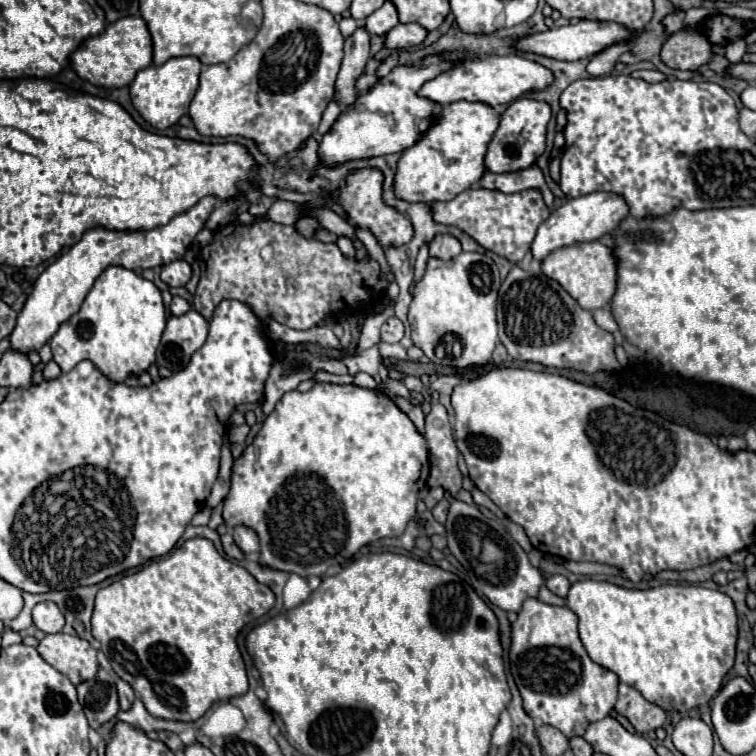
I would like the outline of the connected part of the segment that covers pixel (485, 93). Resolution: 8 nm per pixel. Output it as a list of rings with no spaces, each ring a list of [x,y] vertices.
[[[489,55],[489,57],[477,57],[465,63],[457,63],[451,71],[441,73],[433,81],[427,81],[421,87],[419,95],[429,97],[439,105],[449,105],[465,99],[465,101],[481,101],[499,107],[499,105],[509,105],[527,93],[545,91],[545,87],[549,87],[549,79],[553,79],[553,75],[549,75],[545,67],[533,63],[531,59],[519,55],[503,55],[503,57]]]

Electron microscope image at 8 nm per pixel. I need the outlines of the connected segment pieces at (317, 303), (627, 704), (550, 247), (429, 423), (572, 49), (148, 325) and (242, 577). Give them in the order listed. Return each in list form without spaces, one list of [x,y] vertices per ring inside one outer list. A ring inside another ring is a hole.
[[[233,221],[213,233],[213,241],[205,247],[207,255],[203,259],[203,273],[195,291],[193,307],[197,313],[201,313],[207,321],[213,319],[213,311],[217,309],[217,303],[225,299],[237,299],[245,303],[259,319],[275,319],[295,331],[307,331],[313,325],[323,323],[327,317],[337,315],[347,305],[349,307],[361,307],[371,301],[375,293],[375,283],[381,277],[379,265],[371,259],[365,261],[365,247],[361,243],[355,245],[357,257],[353,261],[345,259],[335,243],[321,243],[317,239],[305,239],[299,233],[295,233],[293,227],[275,223],[275,221],[261,221],[251,225],[241,225],[239,221]],[[271,245],[271,259],[265,261],[261,255],[263,247]]]
[[[625,683],[619,685],[619,699],[617,699],[615,711],[619,715],[627,717],[637,733],[647,733],[651,729],[659,729],[667,719],[667,715],[661,707],[645,701],[637,689],[633,689]]]
[[[589,193],[577,199],[569,199],[561,207],[557,207],[547,221],[539,225],[537,235],[531,243],[531,255],[535,261],[541,261],[545,259],[545,255],[551,255],[561,247],[569,247],[573,243],[599,241],[603,235],[613,233],[617,229],[617,223],[621,223],[621,219],[625,219],[627,215],[629,209],[625,201],[613,193]]]
[[[433,403],[431,413],[425,417],[425,437],[435,457],[435,465],[431,467],[427,485],[439,485],[453,497],[461,489],[461,471],[457,467],[459,451],[453,441],[453,429],[447,411],[441,403]]]
[[[579,21],[577,25],[555,27],[545,33],[537,33],[537,35],[525,35],[525,39],[521,39],[521,43],[517,43],[517,47],[521,47],[521,51],[533,51],[535,55],[545,55],[545,57],[559,59],[559,61],[577,61],[577,59],[591,57],[591,55],[599,53],[601,49],[605,49],[607,45],[621,41],[621,39],[629,39],[633,35],[637,35],[637,33],[627,31],[623,25],[617,25],[617,23]]]
[[[107,267],[93,283],[79,313],[75,313],[59,327],[59,331],[49,341],[49,347],[53,351],[53,361],[61,367],[63,373],[69,373],[77,363],[89,359],[109,381],[123,383],[131,375],[145,373],[155,363],[155,351],[159,347],[163,327],[165,327],[165,307],[161,291],[151,281],[143,279],[133,271],[127,271],[123,267]]]
[[[195,537],[187,539],[169,555],[99,589],[91,625],[93,637],[101,643],[101,651],[113,671],[133,687],[135,695],[155,719],[193,723],[201,719],[213,703],[245,695],[249,689],[237,637],[247,623],[247,615],[261,617],[273,603],[275,595],[267,585],[261,585],[241,565],[221,557],[209,539]]]

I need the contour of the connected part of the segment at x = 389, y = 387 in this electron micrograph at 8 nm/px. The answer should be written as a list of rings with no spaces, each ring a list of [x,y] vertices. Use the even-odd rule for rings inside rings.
[[[389,379],[389,381],[385,381],[385,393],[387,393],[387,395],[401,395],[401,397],[405,397],[407,401],[411,401],[413,405],[419,405],[419,401],[417,401],[415,397],[411,397],[409,389],[407,389],[403,383],[395,381],[395,379]]]

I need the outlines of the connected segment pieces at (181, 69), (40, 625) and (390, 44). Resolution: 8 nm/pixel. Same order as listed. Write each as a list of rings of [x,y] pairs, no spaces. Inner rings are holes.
[[[173,57],[161,67],[151,65],[147,69],[141,69],[129,89],[133,107],[155,129],[167,129],[175,125],[187,113],[187,107],[199,87],[201,67],[203,65],[197,57]]]
[[[45,601],[35,605],[33,623],[37,629],[45,633],[59,633],[65,625],[65,617],[61,615],[61,609],[53,601]]]
[[[399,23],[397,27],[393,27],[385,37],[383,37],[383,45],[387,49],[409,49],[415,45],[421,45],[423,39],[427,37],[427,31],[417,25],[417,23]]]

